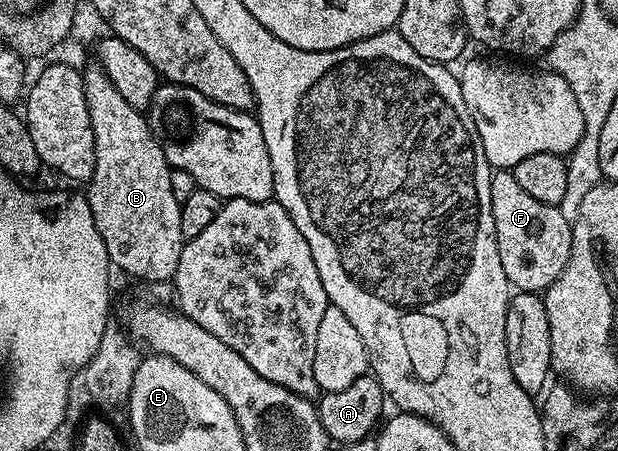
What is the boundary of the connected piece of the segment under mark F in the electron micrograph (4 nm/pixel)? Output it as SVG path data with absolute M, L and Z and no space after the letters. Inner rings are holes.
M494 172L491 179L491 215L495 219L495 239L499 247L499 263L503 263L503 275L507 275L510 286L522 293L541 293L567 267L567 259L571 255L571 239L573 226L556 205L539 203L515 183L512 172Z

